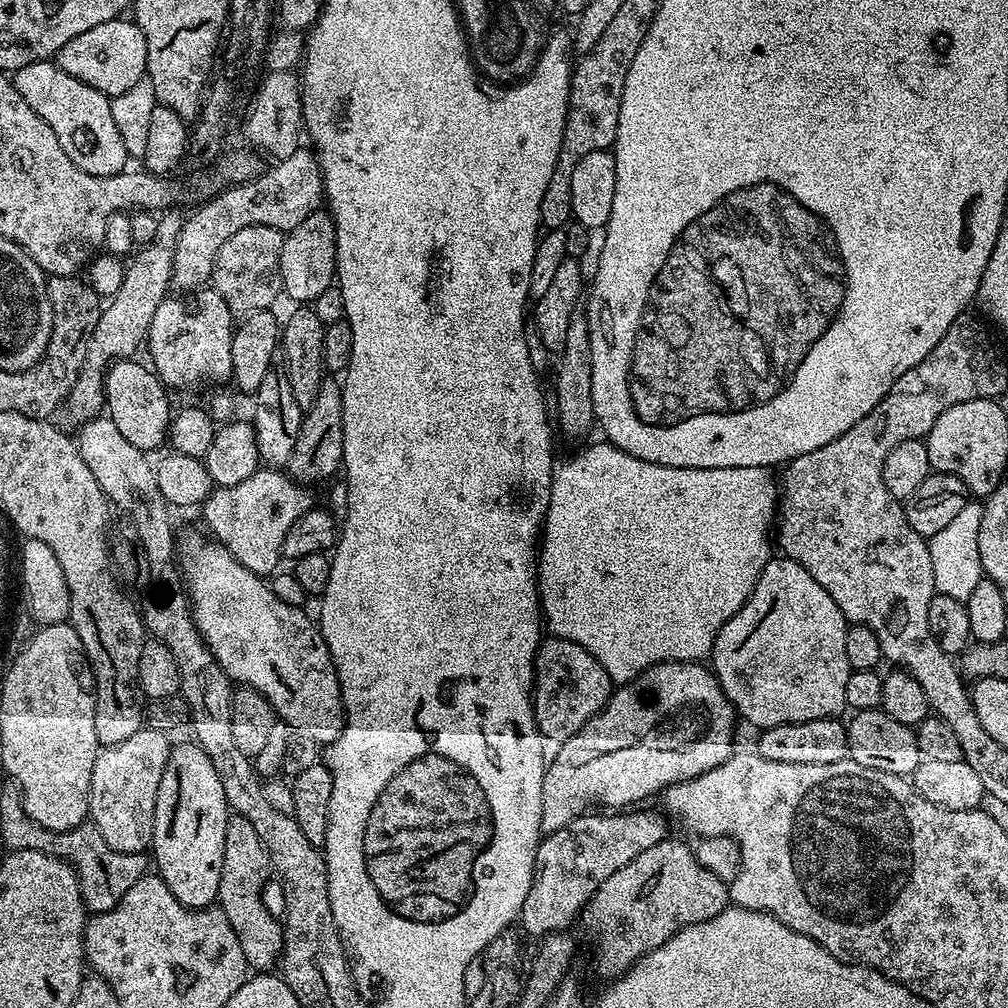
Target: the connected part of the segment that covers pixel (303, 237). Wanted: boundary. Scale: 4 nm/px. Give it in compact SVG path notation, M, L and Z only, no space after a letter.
M317 210L286 232L280 251L280 287L285 297L296 300L292 302L311 302L322 294L322 290L333 287L336 279L336 224L331 212Z

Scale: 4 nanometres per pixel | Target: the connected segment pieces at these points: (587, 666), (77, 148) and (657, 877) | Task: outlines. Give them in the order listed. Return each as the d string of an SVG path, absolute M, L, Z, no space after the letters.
M561 636L541 639L534 669L534 707L536 724L545 741L563 742L577 736L604 709L613 691L612 680L594 654Z
M39 60L30 66L17 68L14 73L16 89L22 98L54 130L54 138L62 142L62 150L86 174L95 176L113 176L129 167L130 157L122 134L118 134L118 125L114 122L112 102L94 86L86 86L78 78L66 74L52 60Z
M666 838L626 862L598 886L578 920L596 939L596 972L611 982L686 926L706 922L729 907L730 888L698 862L693 845Z

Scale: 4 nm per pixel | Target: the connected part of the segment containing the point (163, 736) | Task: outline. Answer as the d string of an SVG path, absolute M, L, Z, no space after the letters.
M145 726L138 734L130 734L126 742L97 751L94 774L90 774L89 817L115 852L142 854L151 845L158 786L173 750L168 736L167 731Z

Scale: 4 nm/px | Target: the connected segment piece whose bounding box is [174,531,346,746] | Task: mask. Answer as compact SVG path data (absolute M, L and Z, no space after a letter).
M184 532L181 536L179 533L174 540L174 556L192 605L192 617L202 638L208 643L208 649L229 680L261 692L277 717L289 728L306 733L321 746L333 744L338 734L342 734L346 713L340 693L340 679L317 621L313 617L311 620L303 607L295 608L282 602L265 577L246 570L246 566L238 562L238 558L234 558L226 546L219 544L211 535L200 532Z

